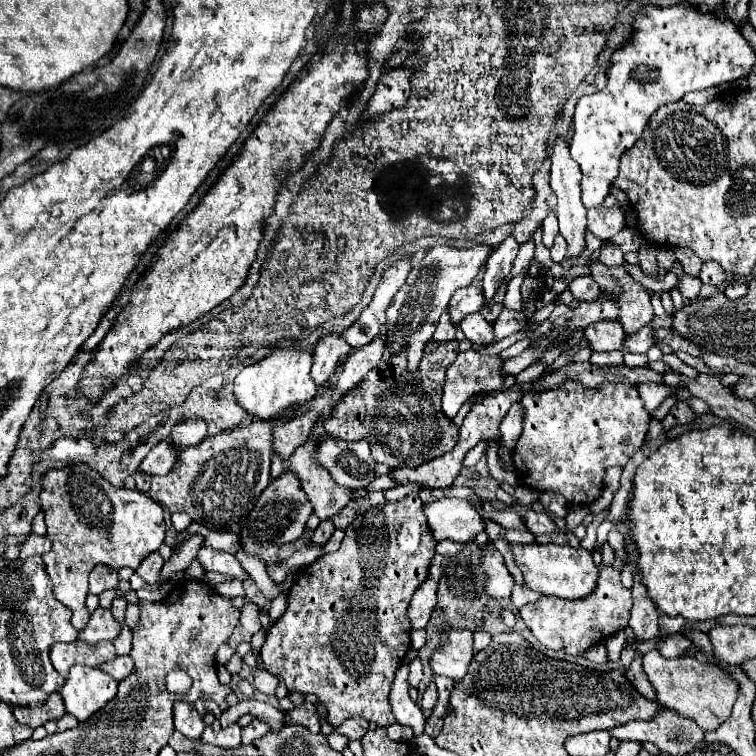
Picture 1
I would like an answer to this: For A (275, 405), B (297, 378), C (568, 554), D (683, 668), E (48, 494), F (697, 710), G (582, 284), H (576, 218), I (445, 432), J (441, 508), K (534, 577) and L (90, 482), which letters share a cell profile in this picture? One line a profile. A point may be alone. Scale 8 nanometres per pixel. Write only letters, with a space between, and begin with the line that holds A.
A B
C K
D F
E L
G
H
I
J

